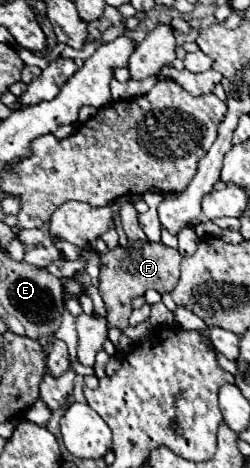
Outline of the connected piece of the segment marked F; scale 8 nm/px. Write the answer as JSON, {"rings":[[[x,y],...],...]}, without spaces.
{"rings":[[[127,241],[125,247],[109,249],[107,253],[99,255],[101,261],[101,273],[99,273],[99,295],[105,301],[107,309],[107,323],[109,327],[125,329],[129,325],[129,315],[133,311],[131,299],[145,295],[147,289],[155,289],[159,293],[173,291],[179,281],[179,263],[181,255],[177,249],[171,249],[167,245],[153,243],[153,241]]]}

